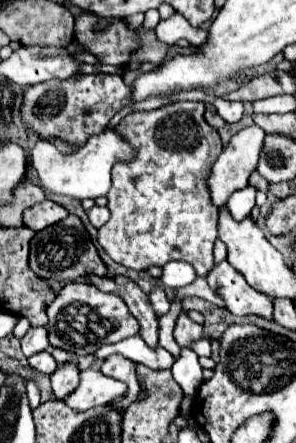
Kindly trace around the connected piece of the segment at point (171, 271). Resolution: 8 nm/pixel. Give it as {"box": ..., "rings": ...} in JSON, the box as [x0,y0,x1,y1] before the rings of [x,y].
{"box":[162,261,196,289],"rings":[[[170,261],[164,265],[164,275],[162,275],[162,283],[172,287],[172,289],[180,289],[190,285],[196,279],[196,271],[190,263],[186,261]]]}

